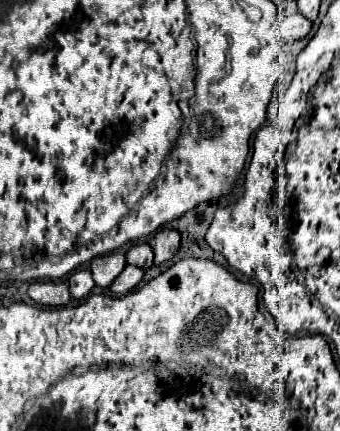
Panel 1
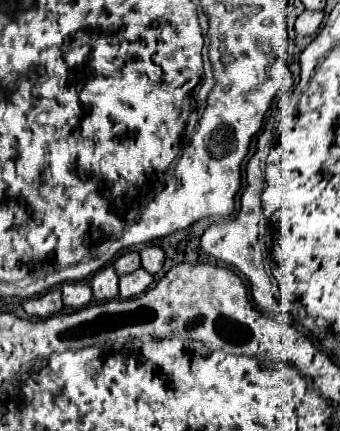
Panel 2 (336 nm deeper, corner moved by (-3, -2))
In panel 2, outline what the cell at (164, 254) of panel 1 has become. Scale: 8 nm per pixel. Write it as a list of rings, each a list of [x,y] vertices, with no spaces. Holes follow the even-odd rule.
[[[146,246],[140,250],[140,258],[142,258],[142,268],[150,274],[156,274],[162,268],[164,252],[158,246]]]

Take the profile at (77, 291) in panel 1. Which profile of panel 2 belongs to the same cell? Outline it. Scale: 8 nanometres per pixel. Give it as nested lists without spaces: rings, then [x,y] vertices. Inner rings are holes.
[[[66,282],[62,286],[62,300],[64,300],[64,306],[68,308],[84,308],[90,304],[92,300],[92,290],[88,284],[78,284],[78,282]]]

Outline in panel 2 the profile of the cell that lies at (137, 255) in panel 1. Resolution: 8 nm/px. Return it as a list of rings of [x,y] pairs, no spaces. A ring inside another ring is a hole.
[[[126,252],[122,254],[116,262],[114,262],[114,270],[118,276],[124,276],[124,274],[130,274],[134,270],[140,268],[140,256],[138,252]]]

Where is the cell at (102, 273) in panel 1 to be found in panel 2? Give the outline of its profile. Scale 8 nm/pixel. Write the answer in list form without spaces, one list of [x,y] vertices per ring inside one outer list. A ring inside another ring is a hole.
[[[106,266],[98,270],[90,282],[90,288],[94,292],[94,298],[98,302],[106,302],[118,296],[118,276],[112,266]]]

